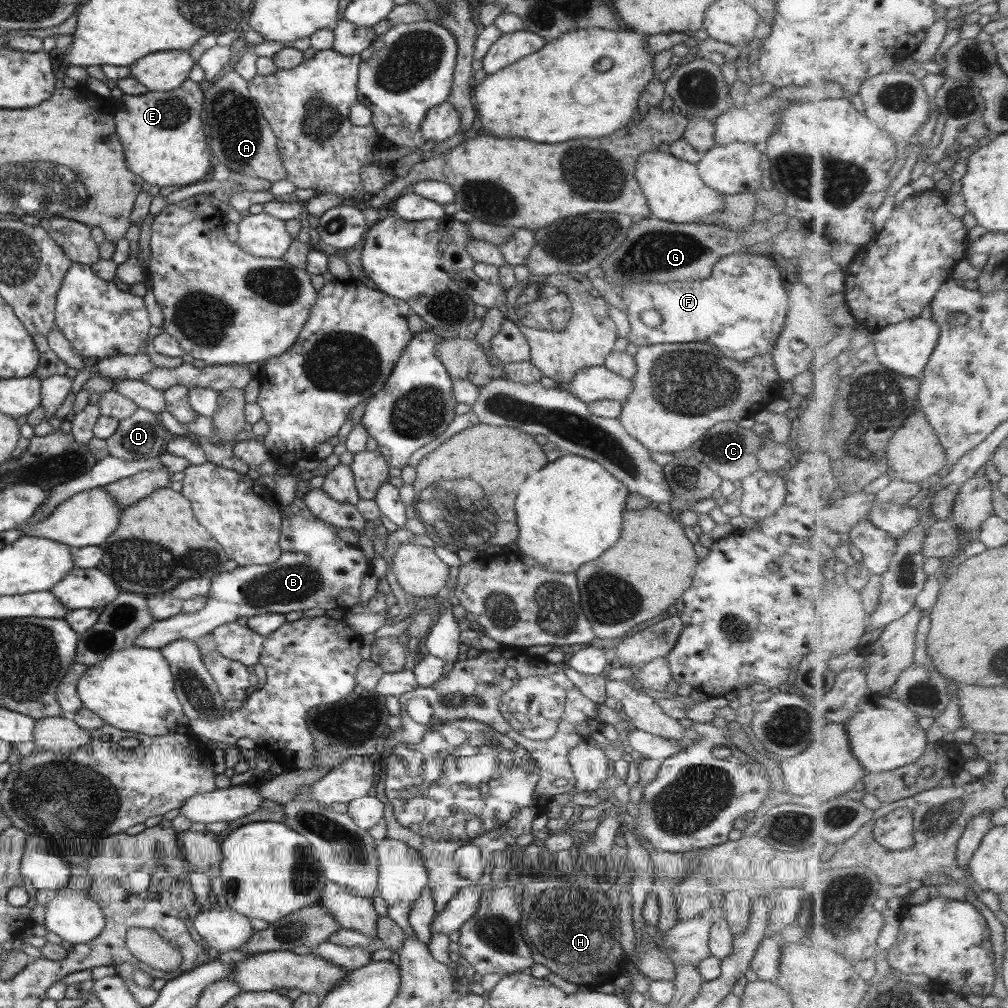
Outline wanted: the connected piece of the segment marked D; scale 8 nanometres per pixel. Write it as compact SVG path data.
M136 408L131 416L118 421L115 432L105 439L107 454L125 462L155 458L163 452L166 433L155 413Z

